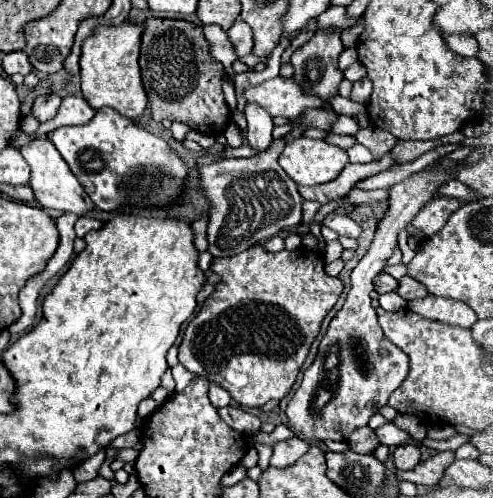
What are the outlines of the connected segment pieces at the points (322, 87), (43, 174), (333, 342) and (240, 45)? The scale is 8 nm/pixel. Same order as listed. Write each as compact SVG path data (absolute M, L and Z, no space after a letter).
M317 30L313 34L313 38L309 42L305 42L301 48L297 48L293 52L293 56L291 56L291 64L295 66L295 76L293 78L303 86L303 90L323 98L327 106L329 106L331 96L337 94L339 82L343 80L343 74L341 74L341 70L337 66L337 58L343 52L343 48L345 46L341 42L341 30L329 30L329 32Z
M49 138L33 140L31 144L21 148L21 154L27 160L27 164L31 166L29 186L33 188L35 200L41 204L41 208L51 208L51 210L59 210L59 212L73 212L77 216L83 216L95 208L93 200L89 200L89 196L85 194L85 190L79 184L79 180L73 176L73 172L69 172L69 166L65 164L65 160L61 158L61 154L57 152L57 148L53 146L53 142Z
M443 158L391 188L389 212L385 220L381 220L369 252L351 272L353 286L347 294L347 300L331 320L329 330L319 344L315 362L305 370L303 382L287 406L287 418L291 424L289 428L293 432L301 432L317 440L347 440L355 428L367 426L369 418L387 404L391 392L405 380L409 372L409 358L405 358L405 354L383 336L377 314L371 308L369 292L373 290L373 278L383 270L385 260L393 254L397 232L405 228L429 200L433 200L437 184L453 180L455 170L465 164L467 162L453 162Z
M237 20L237 22L227 30L227 36L229 36L231 42L235 44L237 56L245 56L245 54L251 52L251 48L253 48L253 32L251 32L251 28L249 28L243 20Z

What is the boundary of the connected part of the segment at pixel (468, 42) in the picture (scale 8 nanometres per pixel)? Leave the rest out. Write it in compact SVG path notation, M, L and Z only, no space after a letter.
M445 36L449 50L459 56L477 56L477 40L473 36Z

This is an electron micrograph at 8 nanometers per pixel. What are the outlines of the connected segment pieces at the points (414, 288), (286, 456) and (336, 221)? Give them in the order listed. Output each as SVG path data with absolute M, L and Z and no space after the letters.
M403 276L399 282L399 288L397 288L397 294L405 300L413 300L413 298L423 298L427 294L427 290L419 282L415 282L413 278Z
M297 436L291 440L285 440L285 442L277 442L277 444L273 444L273 456L269 460L269 466L275 466L275 468L291 466L307 452L307 448L309 448L309 444Z
M329 214L323 222L323 226L331 228L333 232L337 232L339 236L349 236L349 238L359 238L361 228L349 218L349 216L339 216L339 214Z

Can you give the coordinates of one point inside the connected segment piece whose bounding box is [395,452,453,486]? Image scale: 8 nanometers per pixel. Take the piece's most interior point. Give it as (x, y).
(428, 473)

